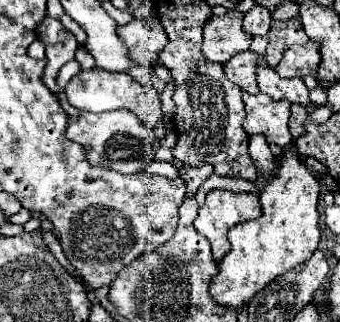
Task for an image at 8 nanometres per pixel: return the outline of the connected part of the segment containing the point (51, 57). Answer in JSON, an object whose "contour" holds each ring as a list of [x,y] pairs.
{"contour":[[[48,16],[44,18],[44,22],[38,28],[38,38],[46,44],[46,68],[44,68],[44,74],[42,74],[42,82],[46,84],[46,88],[56,98],[60,98],[64,88],[58,86],[56,78],[58,78],[60,68],[66,62],[74,60],[78,42],[76,42],[74,34],[68,32],[60,24],[60,20],[54,20],[54,18],[48,18]]]}

